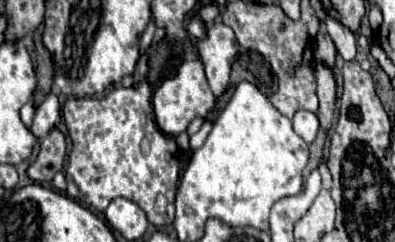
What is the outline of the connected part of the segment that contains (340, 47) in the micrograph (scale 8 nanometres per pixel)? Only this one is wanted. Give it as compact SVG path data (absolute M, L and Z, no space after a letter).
M328 17L326 19L328 25L328 35L332 37L336 51L344 57L344 59L354 59L356 57L356 37L352 31L348 31L344 25L340 25L336 19Z

